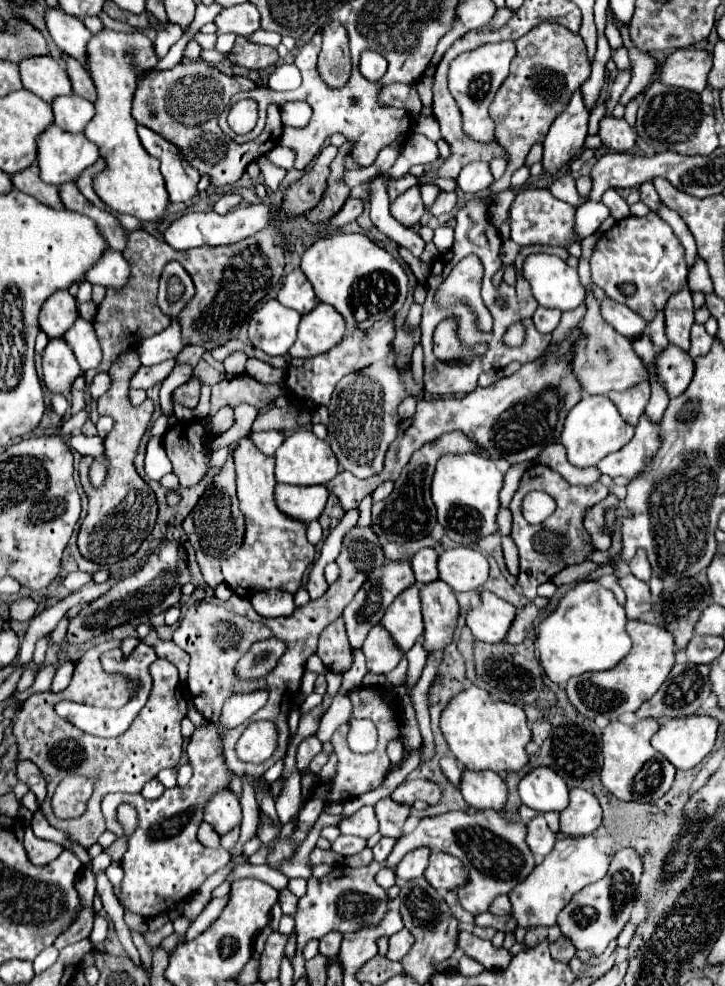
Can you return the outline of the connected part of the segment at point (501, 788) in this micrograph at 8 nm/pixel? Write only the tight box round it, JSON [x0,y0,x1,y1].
[459,768,507,810]

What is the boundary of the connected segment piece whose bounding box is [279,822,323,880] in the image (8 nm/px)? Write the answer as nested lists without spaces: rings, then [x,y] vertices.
[[[321,822],[315,824],[315,828],[313,828],[313,832],[309,832],[307,840],[301,844],[301,848],[297,848],[295,856],[279,866],[279,870],[281,870],[287,878],[305,878],[305,880],[311,878],[311,868],[307,866],[307,856],[309,856],[309,852],[315,848],[315,842],[319,840],[321,828],[323,828]]]

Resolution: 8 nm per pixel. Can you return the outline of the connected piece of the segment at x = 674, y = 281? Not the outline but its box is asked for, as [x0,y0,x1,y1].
[591,212,687,322]

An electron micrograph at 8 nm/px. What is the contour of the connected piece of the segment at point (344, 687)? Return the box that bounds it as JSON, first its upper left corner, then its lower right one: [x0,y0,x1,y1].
[337,652,367,696]

